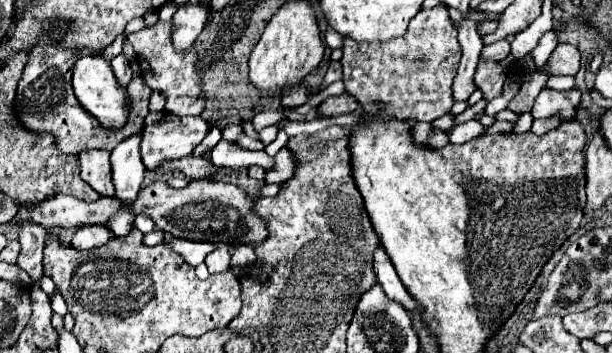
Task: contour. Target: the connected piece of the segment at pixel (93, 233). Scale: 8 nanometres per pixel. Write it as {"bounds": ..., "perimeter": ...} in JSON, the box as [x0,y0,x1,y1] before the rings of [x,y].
{"bounds":[71,225,111,251],"perimeter":[[[89,225],[89,227],[81,227],[73,233],[71,245],[79,251],[87,251],[87,249],[105,245],[109,239],[111,239],[109,229],[105,229],[105,225]]]}

